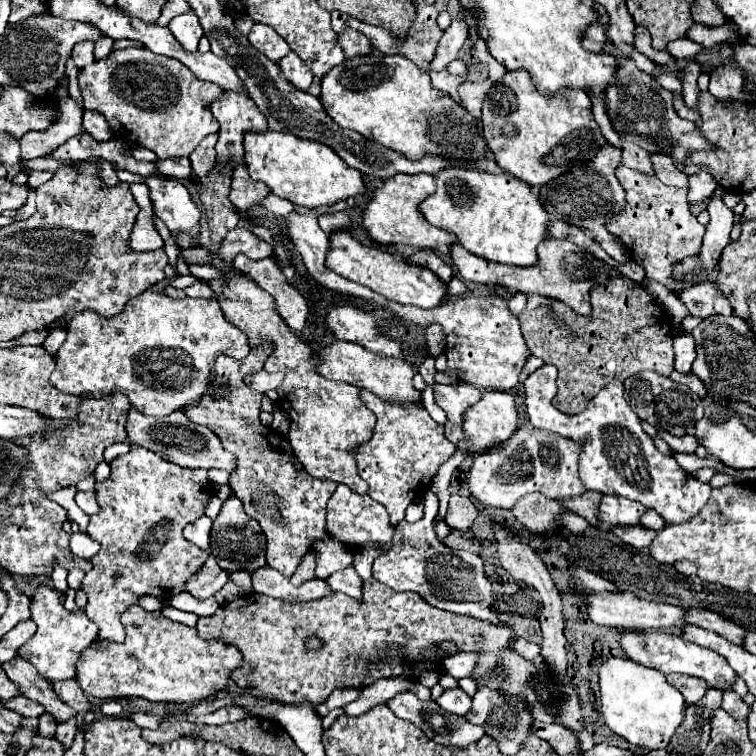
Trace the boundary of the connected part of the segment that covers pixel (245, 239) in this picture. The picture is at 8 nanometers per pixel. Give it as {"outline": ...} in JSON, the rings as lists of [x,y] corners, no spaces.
{"outline":[[[235,227],[225,237],[225,243],[221,243],[221,259],[231,263],[231,259],[237,253],[243,253],[253,261],[261,261],[261,259],[267,259],[273,255],[273,247],[267,245],[263,239],[255,237],[251,231]]]}

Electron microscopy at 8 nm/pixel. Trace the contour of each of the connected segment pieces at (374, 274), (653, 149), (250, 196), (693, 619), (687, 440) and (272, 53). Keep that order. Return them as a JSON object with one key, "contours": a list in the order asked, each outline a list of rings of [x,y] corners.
{"contours":[[[[335,231],[329,235],[329,251],[325,257],[325,265],[331,271],[335,271],[337,275],[341,275],[353,283],[365,285],[371,291],[383,295],[385,299],[397,301],[401,305],[415,305],[421,309],[431,309],[431,307],[437,307],[447,295],[445,283],[441,283],[437,279],[437,275],[433,275],[429,269],[407,263],[389,251],[381,251],[373,246],[363,245],[359,241],[355,241],[349,231]]],[[[623,57],[615,73],[615,81],[605,89],[605,111],[613,123],[613,129],[631,143],[643,147],[649,153],[675,153],[677,161],[685,161],[685,151],[689,149],[709,149],[709,143],[701,139],[697,125],[685,119],[679,119],[673,109],[671,91],[663,89],[653,75],[637,69],[637,65]]],[[[237,165],[233,171],[233,187],[229,193],[229,201],[237,209],[249,209],[255,207],[265,195],[269,193],[269,187],[261,181],[253,181],[247,173],[245,165]]],[[[687,609],[685,617],[683,617],[683,625],[695,625],[707,631],[713,631],[721,637],[725,637],[731,643],[739,643],[741,645],[741,637],[743,637],[743,627],[737,627],[733,621],[721,617],[719,613],[707,611],[707,609]]],[[[659,431],[659,435],[661,435],[661,439],[669,445],[669,449],[671,449],[671,453],[693,453],[695,449],[697,449],[697,439],[693,437],[693,435],[683,435],[683,437],[673,437],[673,435],[669,435],[669,433],[665,433],[665,431]]],[[[255,23],[247,37],[249,37],[249,43],[271,61],[279,61],[289,53],[289,45],[285,43],[285,39],[281,39],[277,31],[273,31],[269,25]]]]}

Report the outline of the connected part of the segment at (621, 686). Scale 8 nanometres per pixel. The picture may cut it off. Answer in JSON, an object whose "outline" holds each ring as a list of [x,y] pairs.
{"outline":[[[611,657],[599,667],[599,693],[601,693],[601,713],[605,725],[631,745],[643,747],[647,751],[665,749],[675,729],[683,721],[683,699],[677,689],[673,689],[661,671],[643,667],[631,659]]]}

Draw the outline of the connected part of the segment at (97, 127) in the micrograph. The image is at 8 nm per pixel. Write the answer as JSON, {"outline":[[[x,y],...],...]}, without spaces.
{"outline":[[[83,111],[83,129],[97,141],[109,141],[113,137],[107,119],[99,111]]]}

